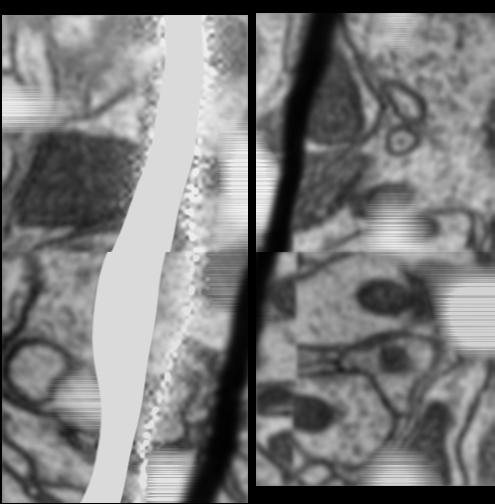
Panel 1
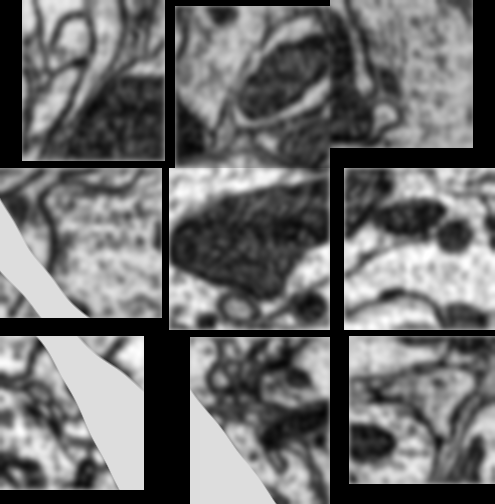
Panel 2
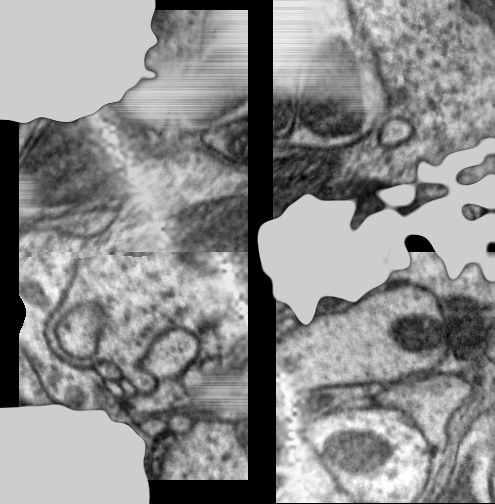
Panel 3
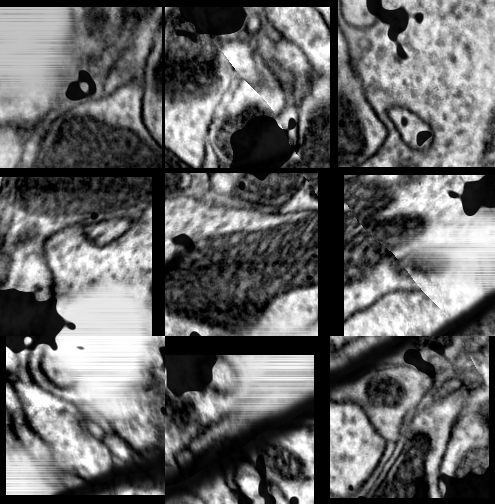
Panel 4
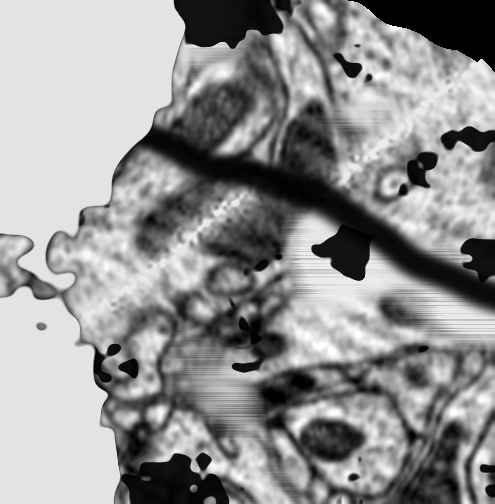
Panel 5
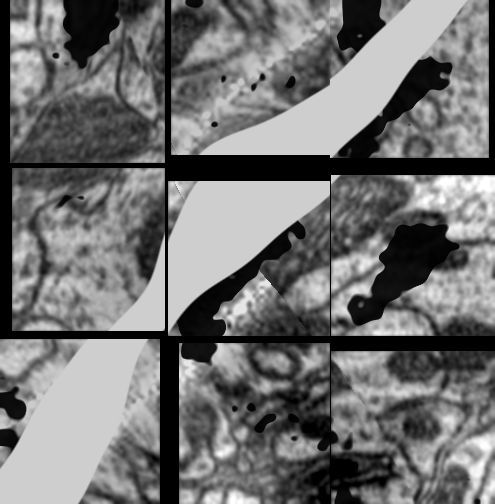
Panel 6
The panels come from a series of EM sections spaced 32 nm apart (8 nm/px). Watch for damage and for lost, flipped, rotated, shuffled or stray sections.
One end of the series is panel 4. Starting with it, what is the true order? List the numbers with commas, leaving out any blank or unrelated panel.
4, 6, 1, 5, 2, 3

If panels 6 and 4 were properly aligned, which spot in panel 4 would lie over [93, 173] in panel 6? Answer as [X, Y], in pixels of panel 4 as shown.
[106, 209]

